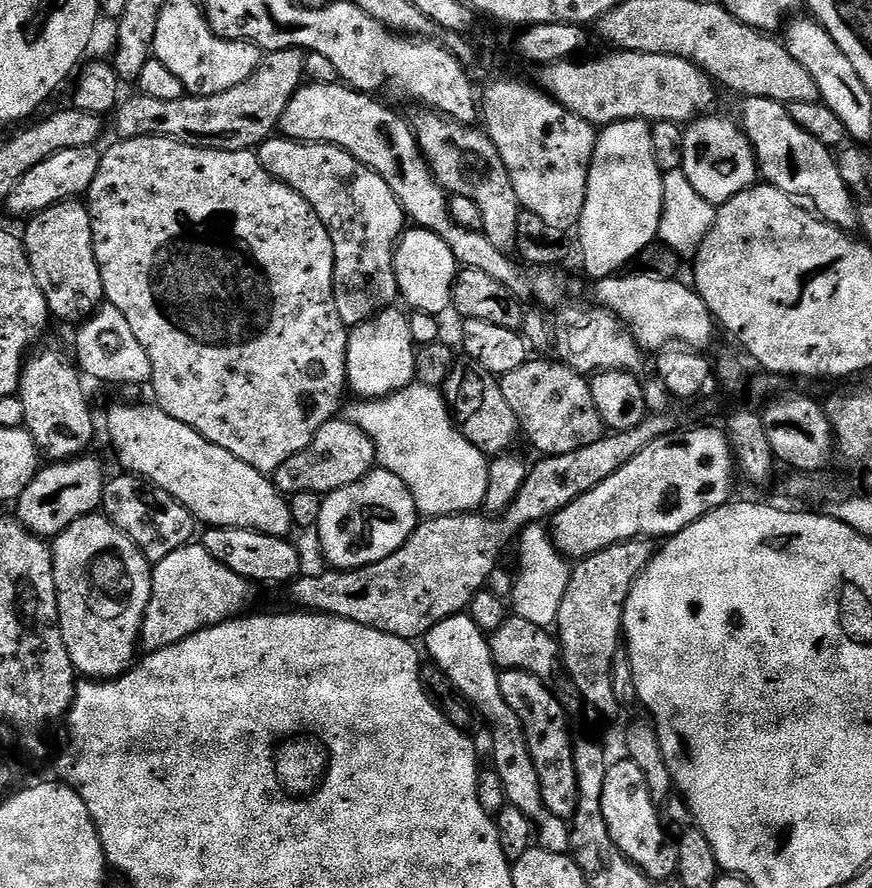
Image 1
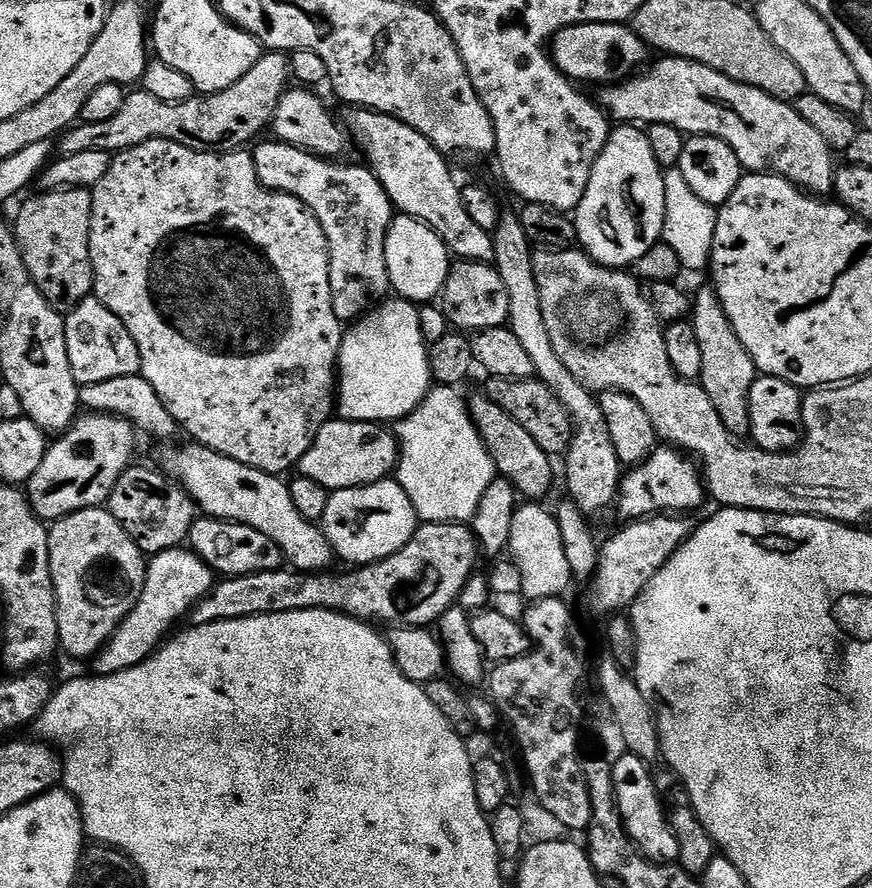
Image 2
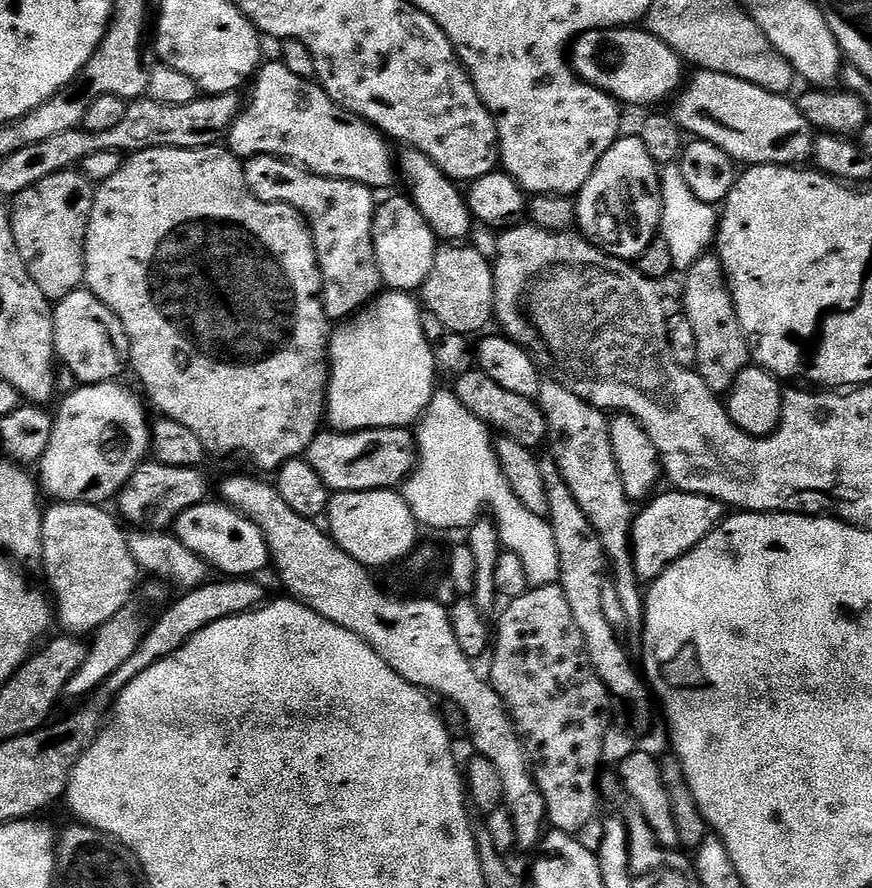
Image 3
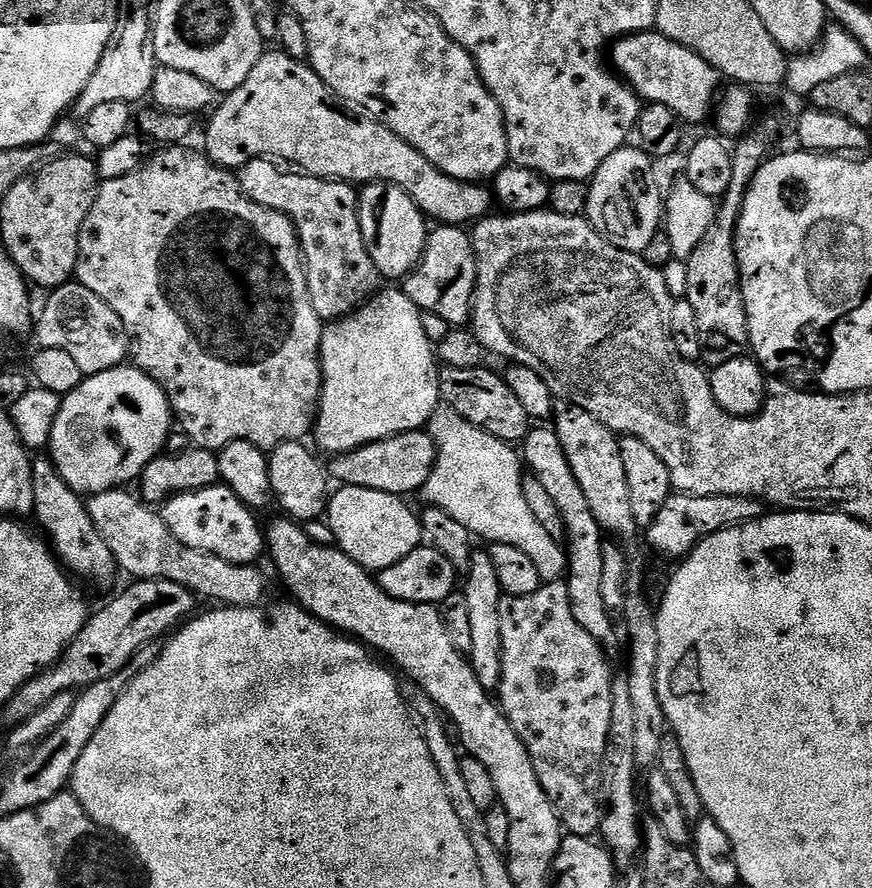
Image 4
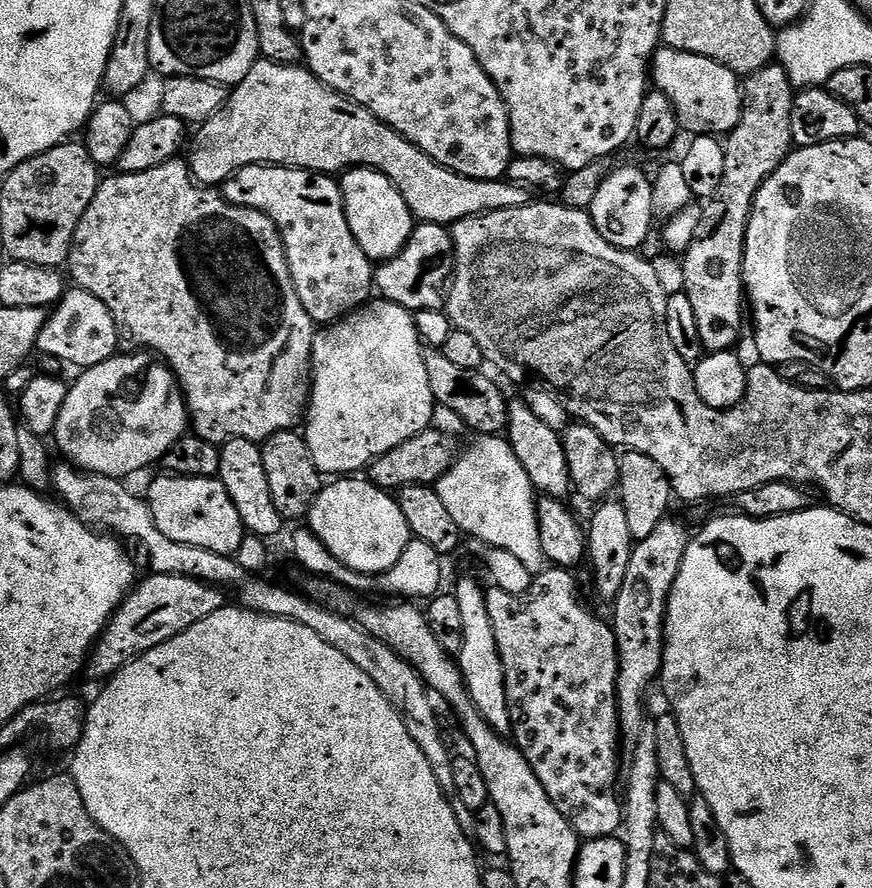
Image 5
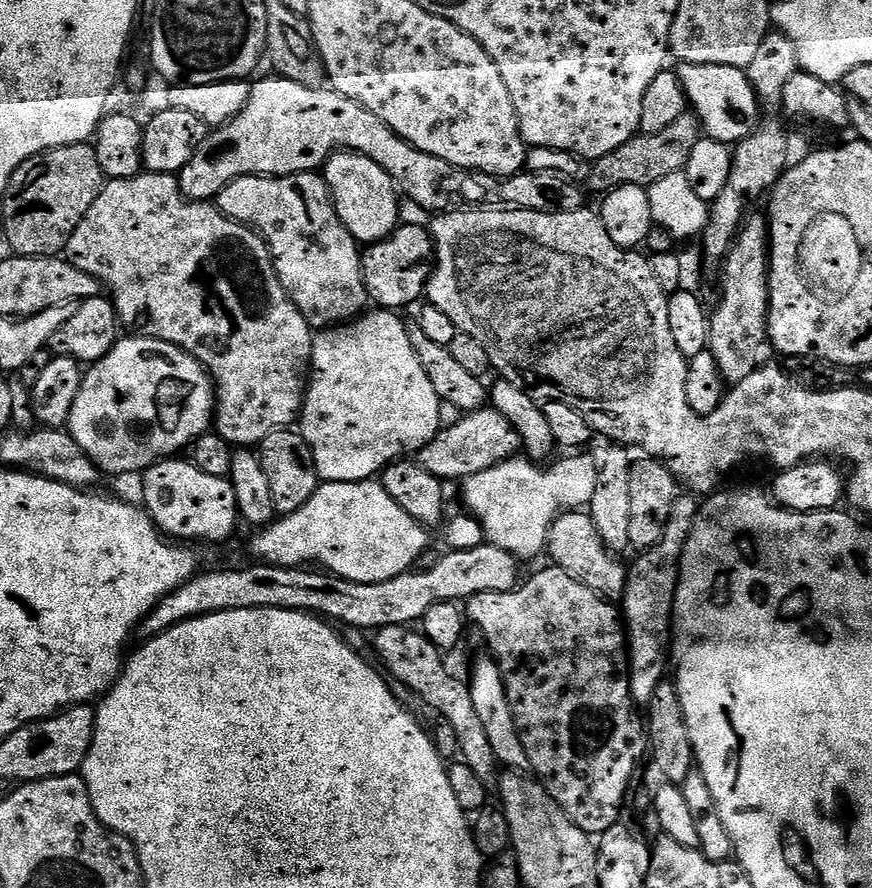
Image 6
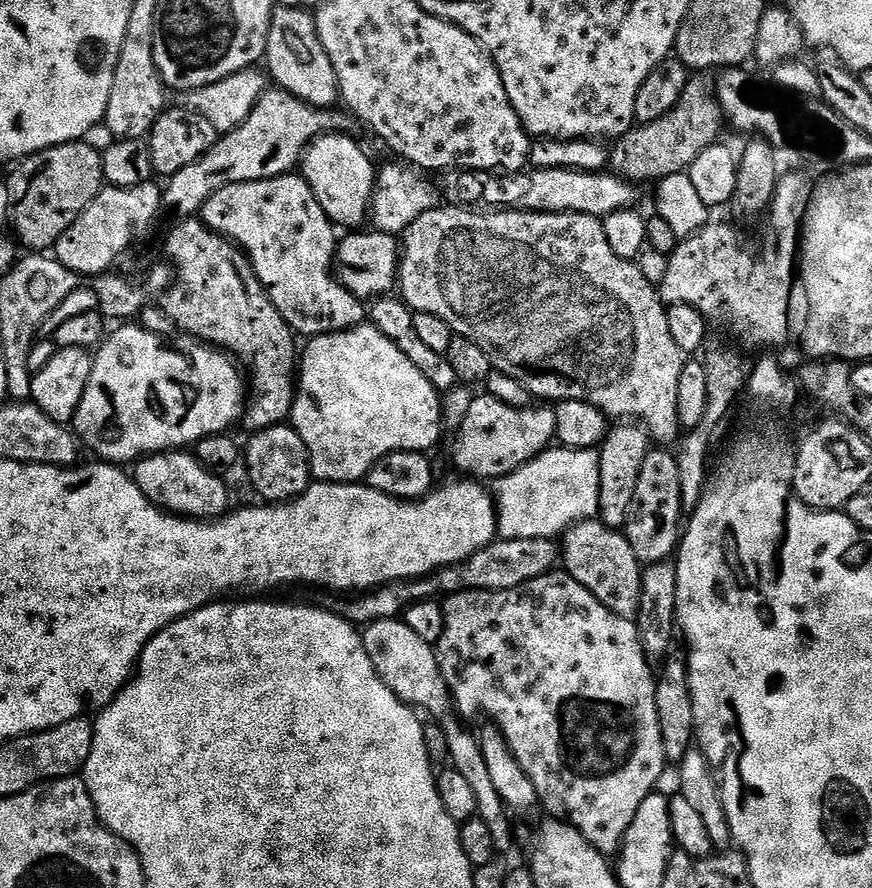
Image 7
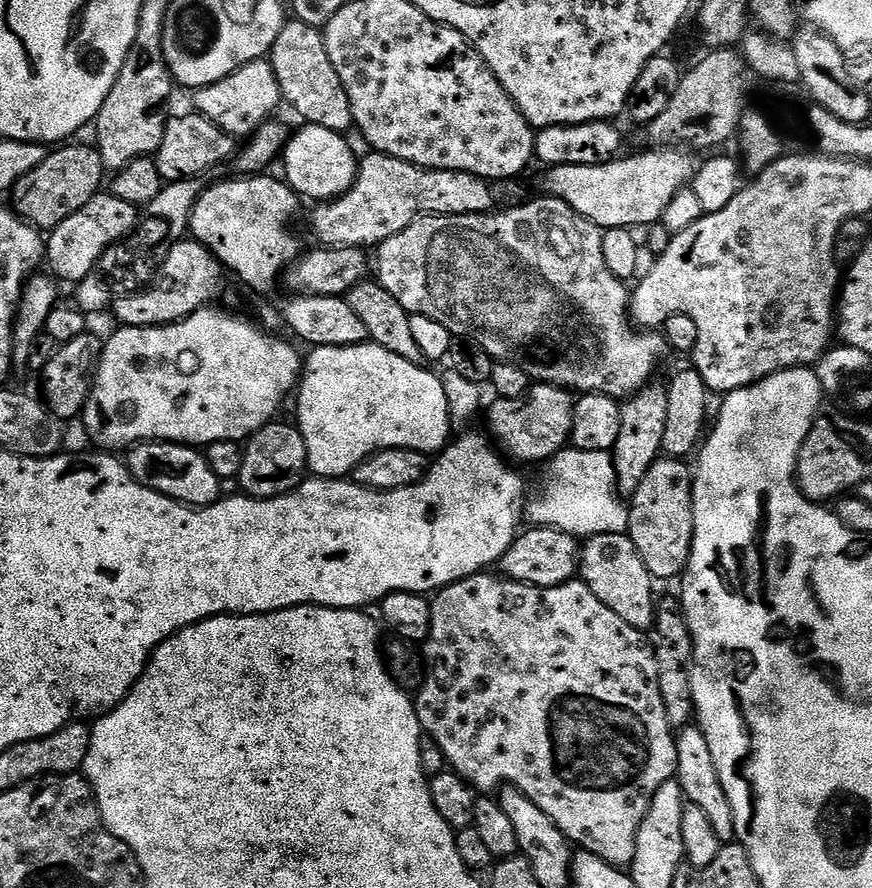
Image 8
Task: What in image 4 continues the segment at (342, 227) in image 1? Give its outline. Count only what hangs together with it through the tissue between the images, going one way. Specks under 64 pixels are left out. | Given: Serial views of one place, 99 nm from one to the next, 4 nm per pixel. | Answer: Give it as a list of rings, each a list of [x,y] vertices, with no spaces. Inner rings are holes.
[[[268,158],[252,160],[239,169],[240,189],[254,202],[286,214],[294,222],[300,239],[300,250],[304,254],[304,273],[308,276],[310,302],[314,302],[314,310],[321,322],[341,320],[343,316],[349,316],[351,312],[367,304],[378,288],[378,273],[362,238],[357,189],[338,180],[323,180],[299,170],[283,172],[280,168],[283,167],[279,163]]]

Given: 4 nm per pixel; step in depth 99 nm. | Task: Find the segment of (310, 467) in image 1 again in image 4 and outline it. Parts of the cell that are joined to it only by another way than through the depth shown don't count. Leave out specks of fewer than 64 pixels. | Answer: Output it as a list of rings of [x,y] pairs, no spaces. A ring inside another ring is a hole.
[[[427,430],[403,432],[397,436],[388,436],[385,440],[376,440],[372,444],[363,444],[352,452],[342,452],[330,464],[330,476],[333,481],[350,488],[369,488],[385,492],[391,496],[408,498],[411,492],[419,493],[430,478],[436,461],[436,443]]]

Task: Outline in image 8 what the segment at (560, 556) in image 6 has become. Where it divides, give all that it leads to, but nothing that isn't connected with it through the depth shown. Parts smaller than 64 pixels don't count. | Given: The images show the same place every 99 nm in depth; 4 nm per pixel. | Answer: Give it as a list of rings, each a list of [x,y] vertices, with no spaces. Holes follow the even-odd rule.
[[[625,533],[598,534],[589,536],[580,544],[580,567],[578,578],[622,622],[630,622],[639,632],[647,633],[656,621],[657,605],[652,604],[654,581],[650,570],[646,570],[634,542]]]

